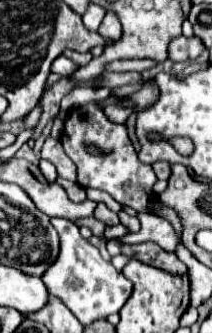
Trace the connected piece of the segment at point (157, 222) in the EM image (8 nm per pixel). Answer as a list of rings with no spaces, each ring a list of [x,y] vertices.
[[[137,213],[137,217],[141,221],[141,231],[135,235],[123,235],[119,239],[109,241],[107,249],[111,255],[121,253],[121,243],[127,245],[127,243],[141,243],[141,241],[153,241],[153,243],[161,245],[165,251],[173,251],[173,253],[177,251],[179,237],[167,219],[161,219],[151,213]]]

